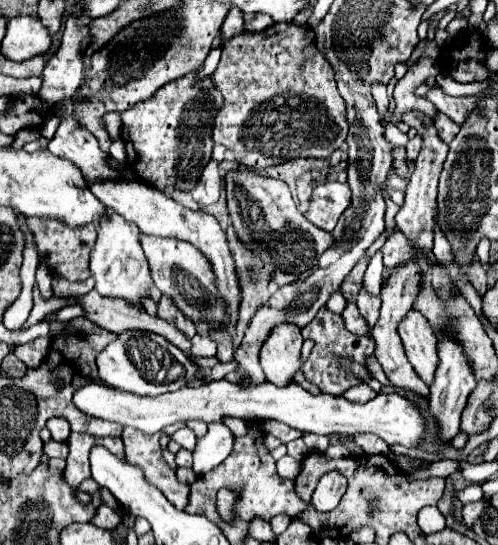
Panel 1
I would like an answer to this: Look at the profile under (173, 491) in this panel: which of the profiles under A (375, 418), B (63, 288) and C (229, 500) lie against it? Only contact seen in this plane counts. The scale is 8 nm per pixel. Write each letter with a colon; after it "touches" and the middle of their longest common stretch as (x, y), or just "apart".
A: touches (141, 430)
B: apart
C: apart

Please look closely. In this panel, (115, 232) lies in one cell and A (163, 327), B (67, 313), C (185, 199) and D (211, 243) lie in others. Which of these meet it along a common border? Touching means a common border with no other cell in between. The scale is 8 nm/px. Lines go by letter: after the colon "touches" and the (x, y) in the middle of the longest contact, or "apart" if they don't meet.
A: touches (117, 296)
B: apart
C: apart
D: touches (124, 218)

